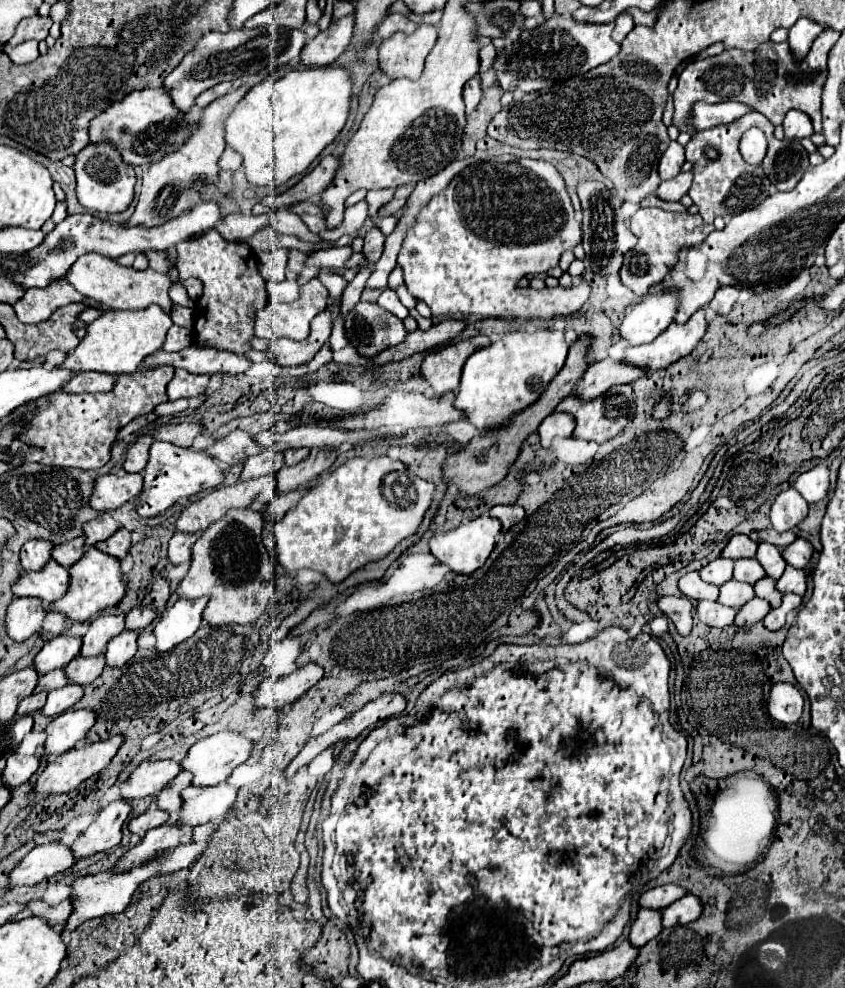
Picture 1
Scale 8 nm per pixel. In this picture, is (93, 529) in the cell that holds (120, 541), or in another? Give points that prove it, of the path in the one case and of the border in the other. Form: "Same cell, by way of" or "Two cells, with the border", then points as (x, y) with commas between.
Two cells, with the border (96, 546), (96, 543), (105, 541), (116, 533), (118, 529), (122, 528)

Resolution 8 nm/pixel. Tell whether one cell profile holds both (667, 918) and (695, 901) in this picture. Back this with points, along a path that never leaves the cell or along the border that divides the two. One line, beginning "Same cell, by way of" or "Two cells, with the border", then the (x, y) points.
Same cell, by way of (681, 910)

